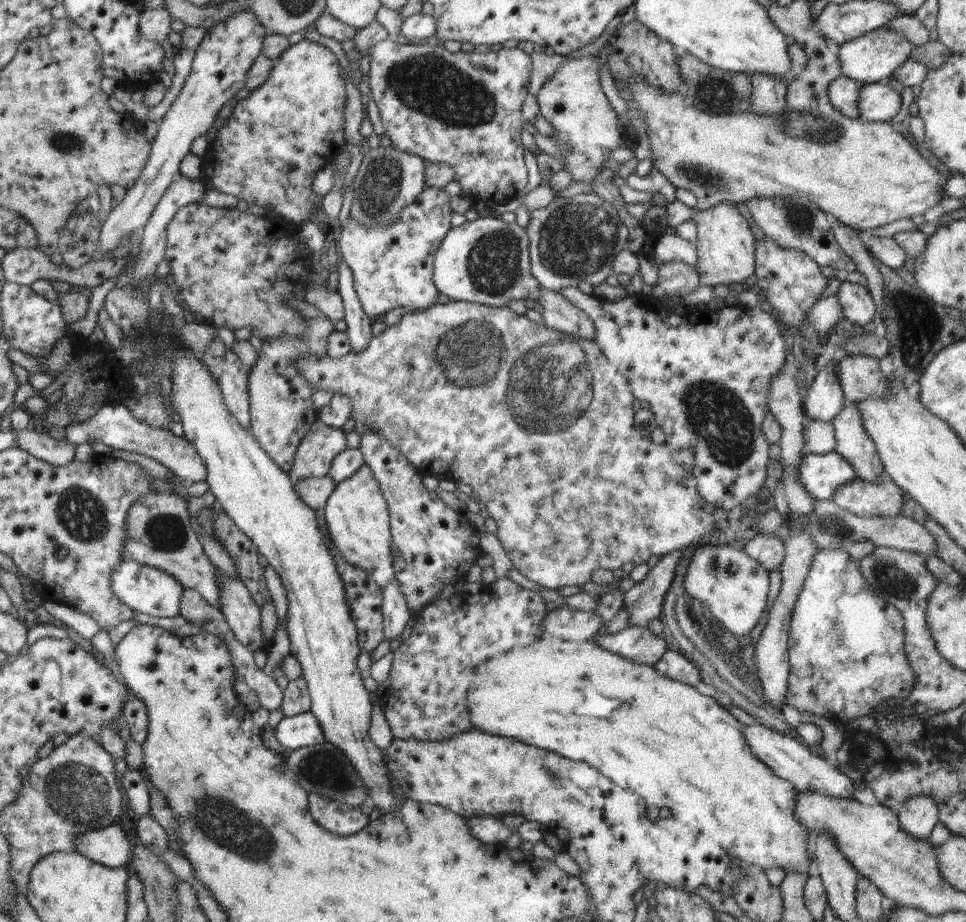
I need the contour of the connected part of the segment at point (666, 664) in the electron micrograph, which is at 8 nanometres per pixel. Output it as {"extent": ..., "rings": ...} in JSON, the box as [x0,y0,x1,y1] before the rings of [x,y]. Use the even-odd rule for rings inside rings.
{"extent":[653,649,703,686],"rings":[[[666,649],[662,658],[659,658],[653,666],[666,678],[680,681],[684,684],[695,686],[703,681],[696,665],[678,651]]]}

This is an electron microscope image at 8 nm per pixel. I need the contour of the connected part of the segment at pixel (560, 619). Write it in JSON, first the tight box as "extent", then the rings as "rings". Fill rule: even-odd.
{"extent":[542,607,604,642],"rings":[[[557,607],[547,612],[542,627],[546,636],[558,637],[572,642],[593,639],[604,626],[599,616],[592,611],[576,608]]]}

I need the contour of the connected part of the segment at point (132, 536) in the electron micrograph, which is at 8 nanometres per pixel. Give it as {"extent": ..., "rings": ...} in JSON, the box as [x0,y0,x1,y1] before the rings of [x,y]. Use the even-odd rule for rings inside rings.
{"extent":[123,493,221,612],"rings":[[[160,493],[140,496],[138,502],[130,506],[126,523],[128,523],[126,531],[129,539],[126,539],[123,544],[123,561],[132,560],[163,570],[167,575],[180,581],[184,589],[196,589],[205,601],[221,612],[219,610],[221,607],[220,570],[206,557],[191,527],[187,502],[184,498],[179,498],[179,495]]]}

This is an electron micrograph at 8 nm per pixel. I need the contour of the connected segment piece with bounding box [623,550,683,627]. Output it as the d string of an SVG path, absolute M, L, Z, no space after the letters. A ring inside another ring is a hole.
M678 550L662 556L658 564L648 571L644 580L623 593L632 627L647 627L650 620L659 618L663 596L670 588L674 570L682 557L682 552Z

